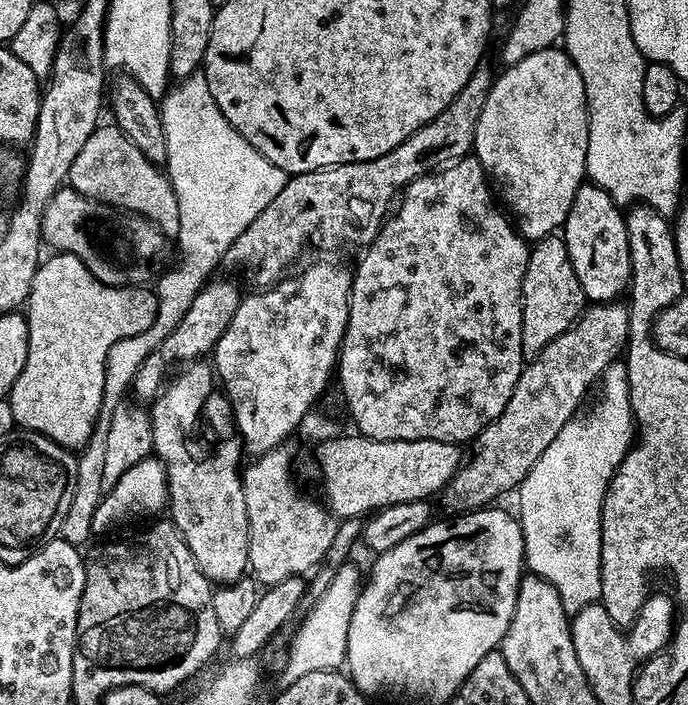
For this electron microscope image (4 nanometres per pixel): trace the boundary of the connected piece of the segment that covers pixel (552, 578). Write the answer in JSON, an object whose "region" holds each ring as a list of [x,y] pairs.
{"region":[[[623,362],[605,370],[599,388],[600,397],[593,402],[592,409],[581,411],[558,430],[558,438],[542,450],[542,458],[534,462],[518,489],[518,519],[524,535],[527,571],[550,582],[570,614],[582,610],[582,606],[597,603],[604,489],[634,443],[628,375]]]}

